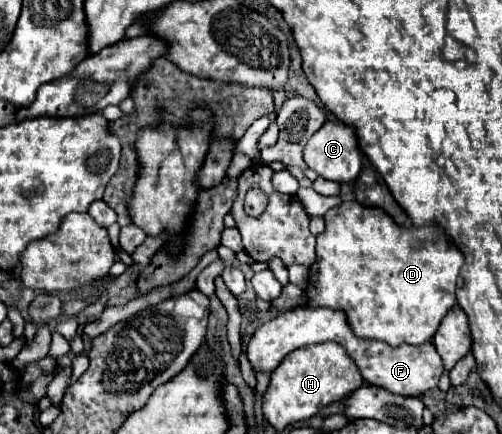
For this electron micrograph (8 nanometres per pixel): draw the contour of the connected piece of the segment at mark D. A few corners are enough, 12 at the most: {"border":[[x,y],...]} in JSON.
{"border":[[342,202],[308,306],[358,338],[424,344],[462,254],[436,226]]}

